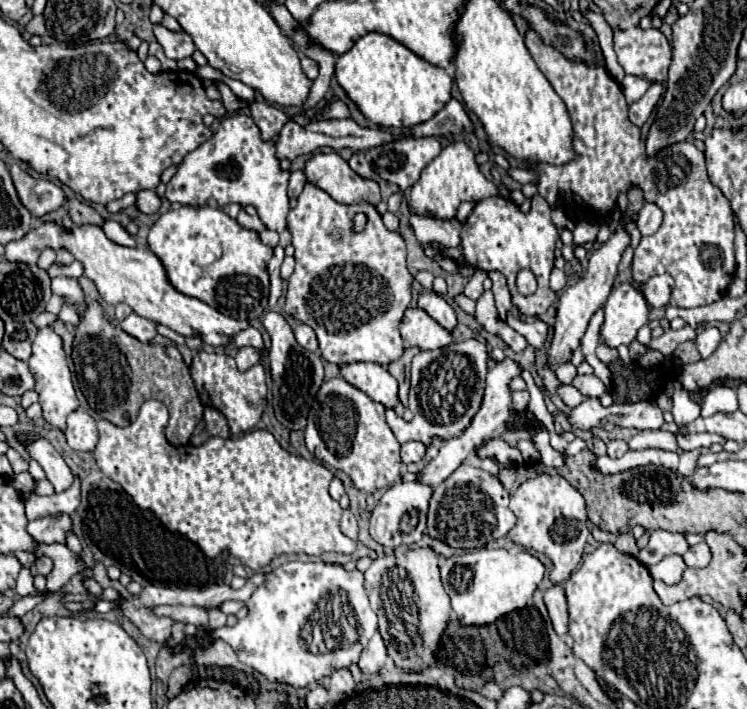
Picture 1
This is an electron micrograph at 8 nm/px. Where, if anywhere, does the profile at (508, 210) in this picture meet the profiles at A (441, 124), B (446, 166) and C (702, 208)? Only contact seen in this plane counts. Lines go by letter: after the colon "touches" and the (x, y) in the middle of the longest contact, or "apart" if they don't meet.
A: apart
B: touches (486, 197)
C: touches (545, 199)

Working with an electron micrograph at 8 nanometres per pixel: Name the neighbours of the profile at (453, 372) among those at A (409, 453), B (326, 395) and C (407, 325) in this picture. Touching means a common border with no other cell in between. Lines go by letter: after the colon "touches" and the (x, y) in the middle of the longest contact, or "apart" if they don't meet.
A: touches (415, 441)
B: touches (390, 428)
C: touches (437, 347)

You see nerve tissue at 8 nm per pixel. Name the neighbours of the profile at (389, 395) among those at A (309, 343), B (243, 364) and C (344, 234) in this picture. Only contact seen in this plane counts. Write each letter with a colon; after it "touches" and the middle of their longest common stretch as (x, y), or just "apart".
A: apart
B: apart
C: touches (365, 361)

